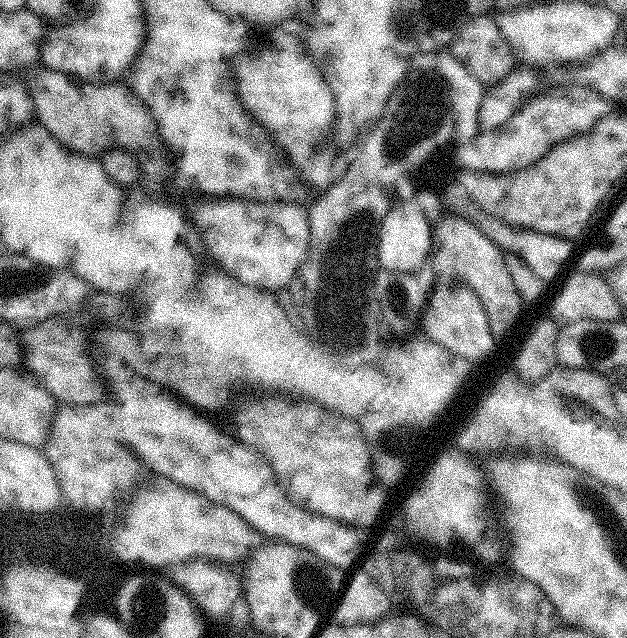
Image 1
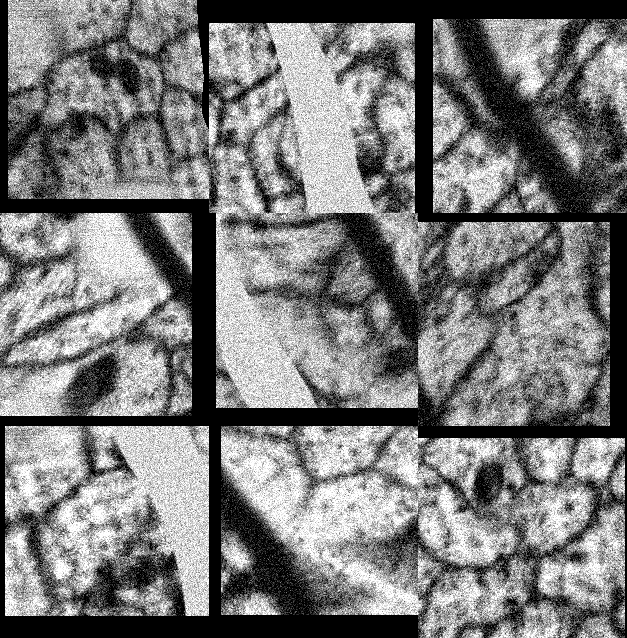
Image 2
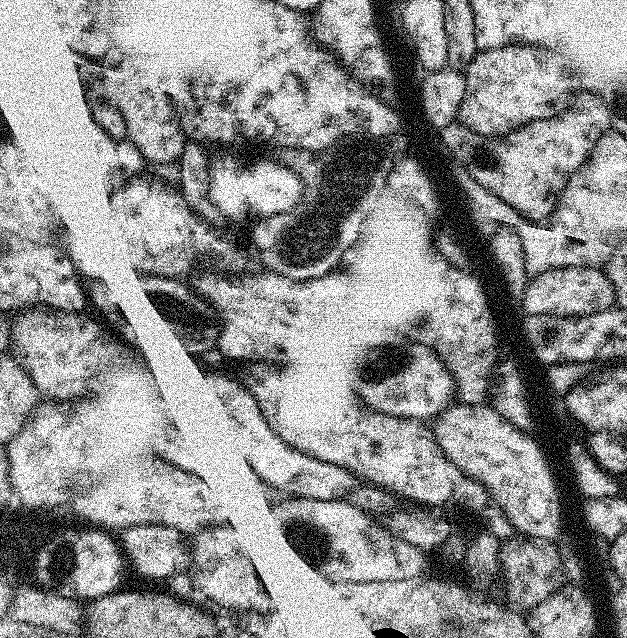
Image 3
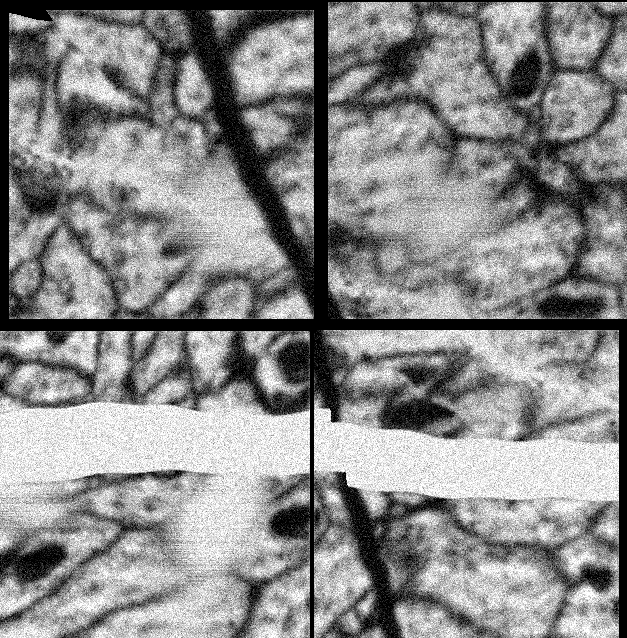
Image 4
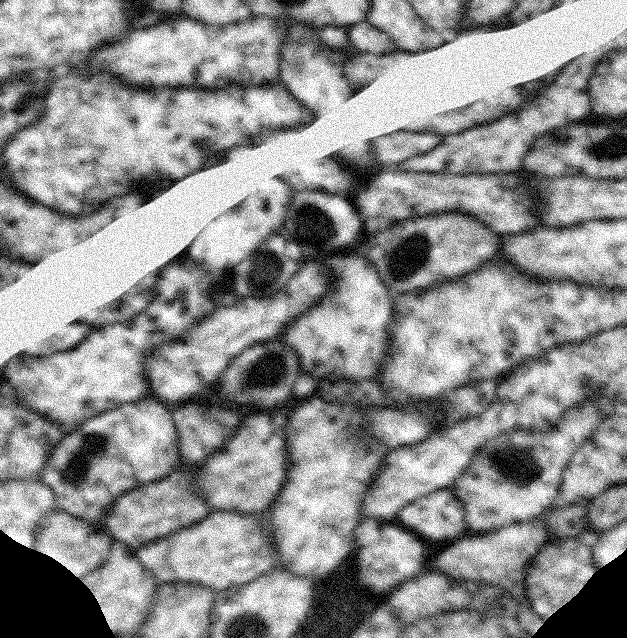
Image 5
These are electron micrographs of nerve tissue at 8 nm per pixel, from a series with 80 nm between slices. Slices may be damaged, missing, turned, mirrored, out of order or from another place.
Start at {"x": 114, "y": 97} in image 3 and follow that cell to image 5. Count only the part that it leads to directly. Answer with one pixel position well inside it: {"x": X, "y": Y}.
{"x": 24, "y": 231}

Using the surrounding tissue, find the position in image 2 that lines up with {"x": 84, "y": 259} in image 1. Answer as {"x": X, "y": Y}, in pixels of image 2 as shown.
{"x": 63, "y": 44}

